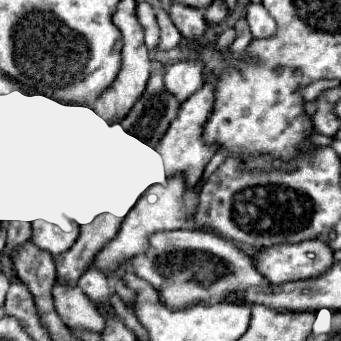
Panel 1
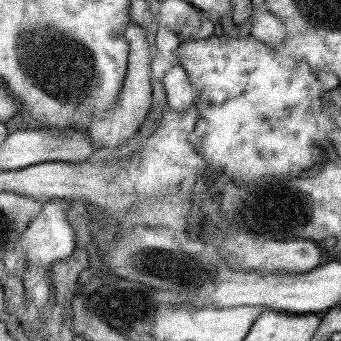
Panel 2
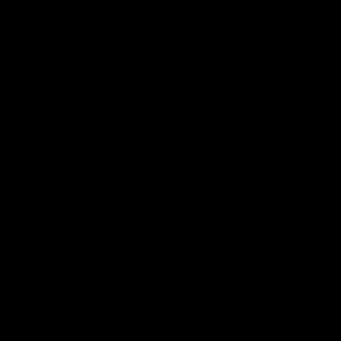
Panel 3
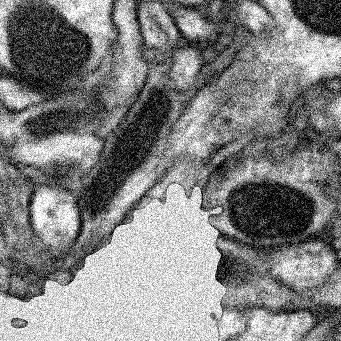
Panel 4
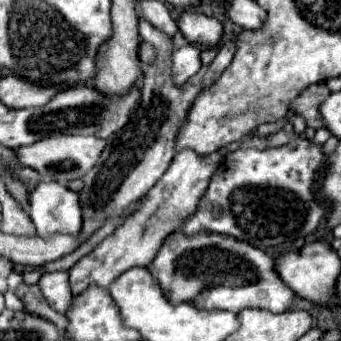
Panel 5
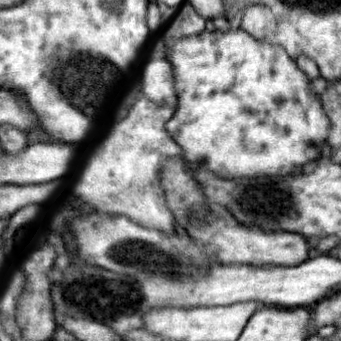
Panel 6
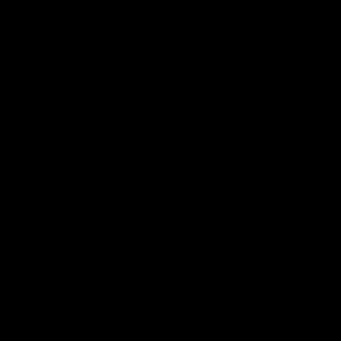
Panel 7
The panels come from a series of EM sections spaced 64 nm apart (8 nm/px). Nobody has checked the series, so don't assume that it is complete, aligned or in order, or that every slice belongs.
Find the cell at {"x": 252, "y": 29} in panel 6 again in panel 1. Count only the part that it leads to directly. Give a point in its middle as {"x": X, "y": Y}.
{"x": 262, "y": 25}

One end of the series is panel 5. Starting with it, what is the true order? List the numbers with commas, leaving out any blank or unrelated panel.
5, 4, 1, 2, 6

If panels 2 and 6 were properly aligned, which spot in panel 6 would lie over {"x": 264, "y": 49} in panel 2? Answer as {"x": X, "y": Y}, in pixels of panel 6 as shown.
{"x": 249, "y": 41}

